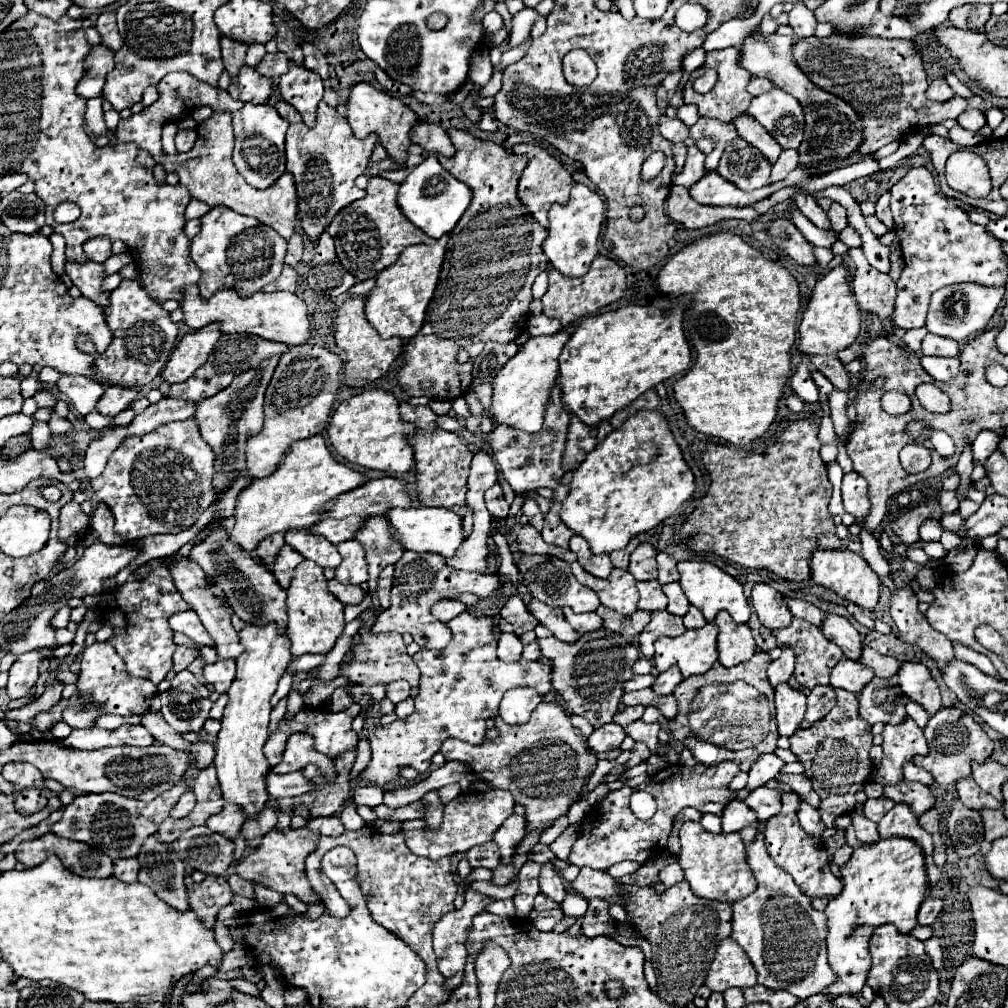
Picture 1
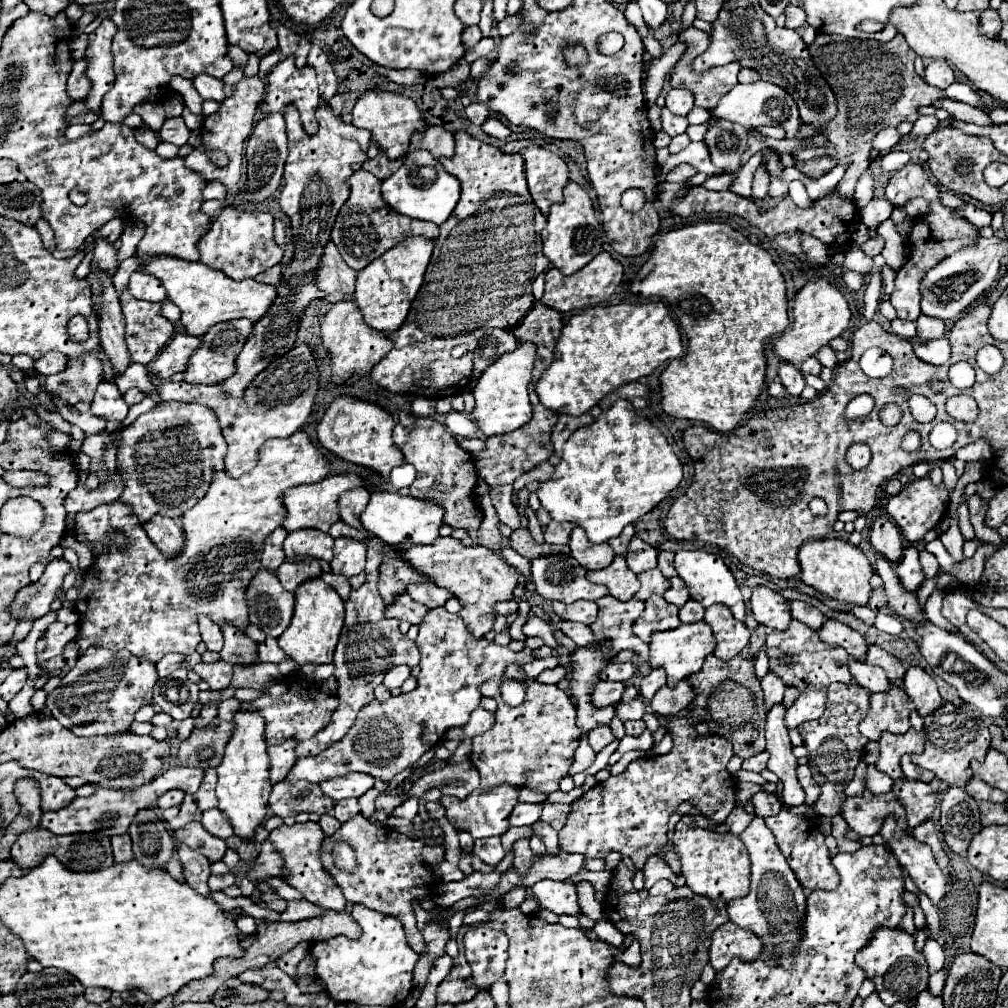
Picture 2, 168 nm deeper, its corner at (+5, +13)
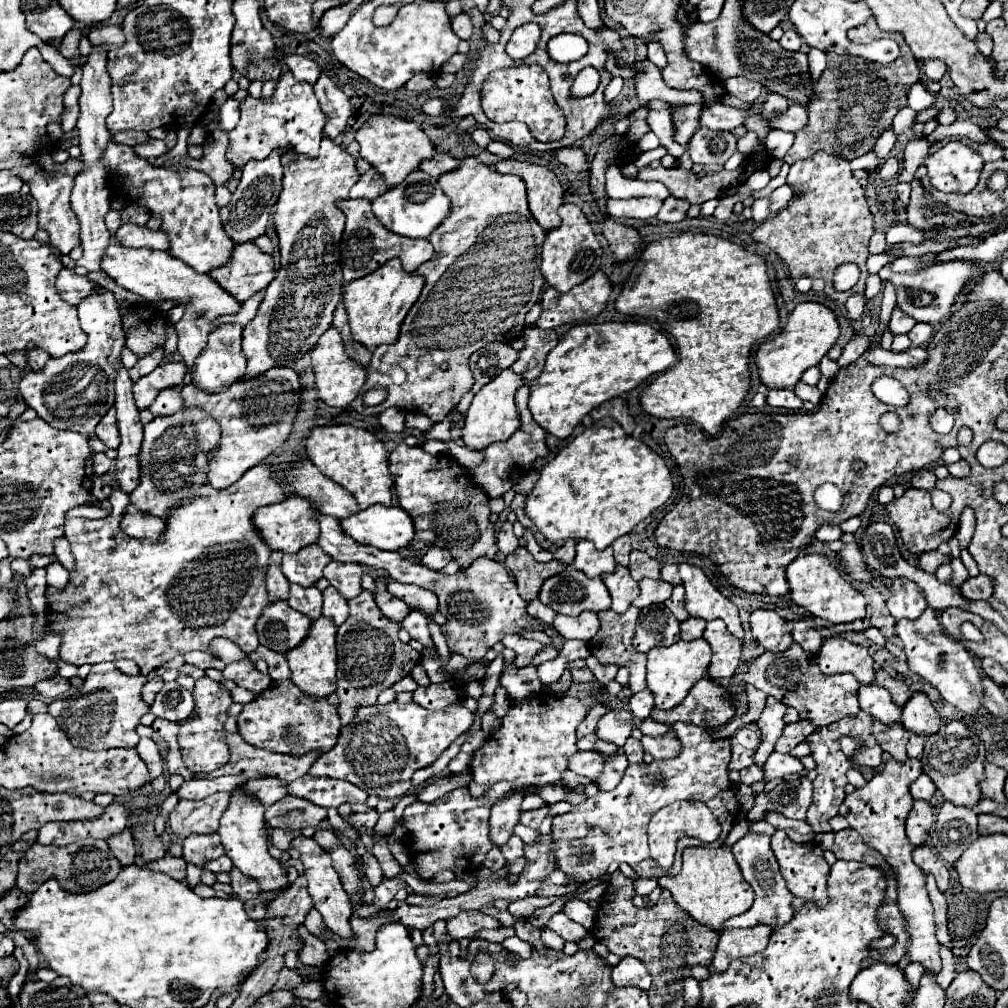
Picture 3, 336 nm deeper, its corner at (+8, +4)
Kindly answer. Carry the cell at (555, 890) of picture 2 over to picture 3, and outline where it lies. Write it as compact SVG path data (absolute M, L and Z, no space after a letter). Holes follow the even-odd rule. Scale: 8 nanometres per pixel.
M563 910L551 916L551 920L547 922L547 928L551 928L551 930L557 932L563 940L569 940L569 942L579 942L579 940L587 934L587 930L585 930L581 924L573 922Z

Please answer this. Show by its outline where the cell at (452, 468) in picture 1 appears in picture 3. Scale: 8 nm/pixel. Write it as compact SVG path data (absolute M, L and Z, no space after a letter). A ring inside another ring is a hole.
M399 444L389 456L389 472L395 480L397 500L413 518L417 530L415 540L411 542L413 550L421 550L425 544L449 548L461 568L467 568L481 556L495 556L497 544L495 526L489 522L489 498L481 492L481 488L477 488L471 472L465 470L453 456L433 456L421 446Z

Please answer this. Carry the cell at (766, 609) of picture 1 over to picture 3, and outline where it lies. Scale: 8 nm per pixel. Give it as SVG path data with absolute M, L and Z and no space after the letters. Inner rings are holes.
M759 608L751 612L749 624L755 640L771 652L783 652L793 644L793 638L791 638L793 624L781 618L775 610Z

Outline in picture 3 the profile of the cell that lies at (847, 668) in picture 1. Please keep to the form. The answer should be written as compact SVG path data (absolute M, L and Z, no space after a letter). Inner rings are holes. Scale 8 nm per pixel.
M863 684L859 688L859 704L875 720L881 720L885 724L899 722L901 718L901 708L893 704L889 692L885 688L879 688L877 684Z

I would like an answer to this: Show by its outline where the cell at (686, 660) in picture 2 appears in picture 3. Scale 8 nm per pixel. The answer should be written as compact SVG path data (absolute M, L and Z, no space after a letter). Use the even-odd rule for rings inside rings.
M697 638L697 640L679 640L675 642L673 646L657 646L657 648L651 648L649 650L649 660L647 660L647 688L655 694L655 706L657 708L663 708L663 710L669 710L677 704L681 704L681 700L687 696L687 692L701 680L707 676L707 666L711 662L711 648L709 644L703 640L703 638Z

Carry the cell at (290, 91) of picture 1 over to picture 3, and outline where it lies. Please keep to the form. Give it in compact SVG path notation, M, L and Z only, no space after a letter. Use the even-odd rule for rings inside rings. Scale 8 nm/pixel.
M285 72L275 92L269 100L247 97L241 104L241 120L229 132L229 160L243 168L243 164L251 158L267 158L273 148L293 148L297 154L307 154L315 158L319 152L319 142L323 138L325 114L319 108L319 102L313 94L313 86L305 82L297 82L291 72Z

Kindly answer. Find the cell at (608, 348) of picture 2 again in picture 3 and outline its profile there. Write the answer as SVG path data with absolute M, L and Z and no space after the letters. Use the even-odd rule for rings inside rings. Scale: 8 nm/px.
M645 322L577 324L547 354L545 370L529 384L529 410L535 422L549 434L567 438L595 406L617 398L653 374L675 364L677 356L667 336Z

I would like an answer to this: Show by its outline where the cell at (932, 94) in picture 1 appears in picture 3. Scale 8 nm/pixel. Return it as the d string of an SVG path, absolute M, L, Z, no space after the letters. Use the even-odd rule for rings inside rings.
M929 60L923 64L923 70L925 70L925 76L933 82L939 82L943 78L943 74L947 72L947 66L941 62L941 60Z

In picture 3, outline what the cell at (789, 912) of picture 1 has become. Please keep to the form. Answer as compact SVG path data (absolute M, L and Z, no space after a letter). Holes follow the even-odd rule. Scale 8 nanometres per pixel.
M747 834L739 842L735 842L735 846L733 846L733 854L735 854L735 860L741 866L743 878L751 884L751 888L755 892L755 902L747 912L725 920L723 922L725 930L727 928L753 928L757 924L765 924L771 930L777 930L777 928L783 928L785 924L789 924L789 920L793 920L793 908L791 908L793 894L789 892L783 876L779 872L779 864L777 864L775 854L769 846L769 840L771 840L769 836Z

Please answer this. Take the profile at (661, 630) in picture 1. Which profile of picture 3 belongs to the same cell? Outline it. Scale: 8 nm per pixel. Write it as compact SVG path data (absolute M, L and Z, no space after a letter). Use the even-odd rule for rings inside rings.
M653 604L639 612L633 646L649 652L653 646L671 646L679 640L679 622L665 604Z

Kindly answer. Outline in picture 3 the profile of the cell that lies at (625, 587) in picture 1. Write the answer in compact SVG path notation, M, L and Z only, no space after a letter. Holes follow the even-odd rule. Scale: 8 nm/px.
M617 566L615 572L601 576L601 580L605 582L605 586L607 586L607 590L609 590L611 598L613 598L611 608L615 612L619 612L619 614L625 612L631 606L631 602L639 596L639 586L631 578L631 574L629 574L629 570L625 566Z

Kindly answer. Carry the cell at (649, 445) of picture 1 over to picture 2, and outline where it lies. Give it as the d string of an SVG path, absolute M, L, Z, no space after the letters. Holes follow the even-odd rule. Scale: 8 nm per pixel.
M618 399L608 411L600 417L570 435L564 445L560 463L554 467L552 475L540 483L538 499L554 521L568 521L582 527L592 543L604 543L612 537L618 537L628 523L638 521L642 515L652 511L672 489L682 481L682 463L670 449L666 437L644 417L640 417L634 407Z

